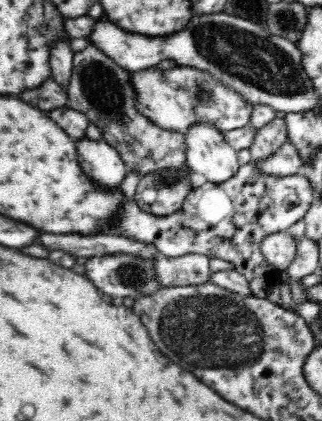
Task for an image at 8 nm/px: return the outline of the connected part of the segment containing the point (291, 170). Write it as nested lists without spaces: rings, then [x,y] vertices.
[[[289,141],[285,142],[272,156],[255,162],[259,173],[274,175],[275,177],[285,177],[295,175],[305,167],[297,150]]]

